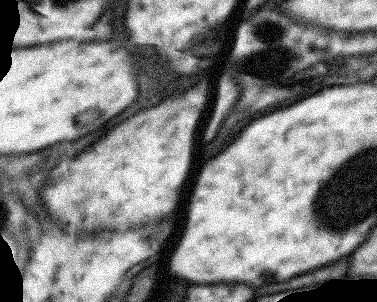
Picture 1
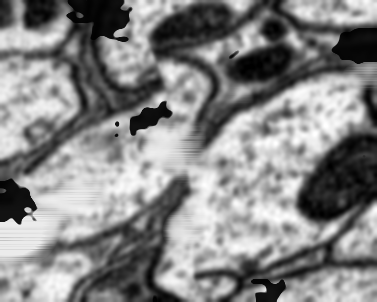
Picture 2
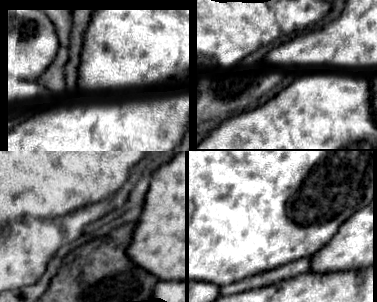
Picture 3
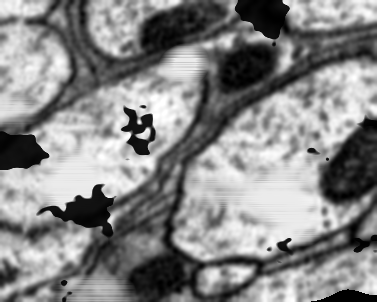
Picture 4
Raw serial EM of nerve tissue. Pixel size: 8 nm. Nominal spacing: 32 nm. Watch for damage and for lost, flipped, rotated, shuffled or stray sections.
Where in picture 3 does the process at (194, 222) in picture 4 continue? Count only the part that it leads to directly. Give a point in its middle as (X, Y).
(260, 185)

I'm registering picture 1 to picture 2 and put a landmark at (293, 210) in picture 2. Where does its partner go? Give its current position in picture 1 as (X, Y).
(311, 217)

